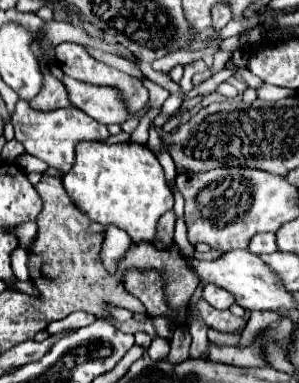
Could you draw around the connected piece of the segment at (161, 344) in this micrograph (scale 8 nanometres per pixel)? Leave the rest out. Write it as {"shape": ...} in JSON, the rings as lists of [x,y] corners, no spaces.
{"shape":[[[156,335],[156,339],[152,339],[152,345],[148,347],[148,355],[152,357],[152,361],[166,359],[168,351],[170,351],[170,339],[164,339],[158,335]]]}

